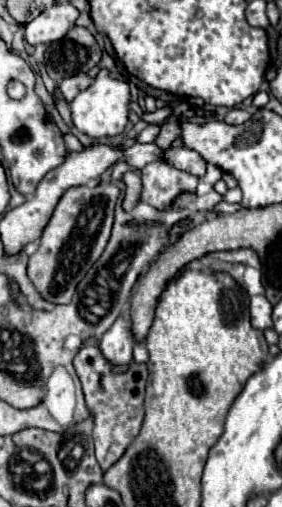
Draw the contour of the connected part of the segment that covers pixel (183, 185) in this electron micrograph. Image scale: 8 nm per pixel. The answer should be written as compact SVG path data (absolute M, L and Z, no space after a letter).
M158 160L142 168L142 184L142 202L148 202L156 210L164 210L180 192L194 192L198 178L190 176L188 172L170 168L164 160Z

